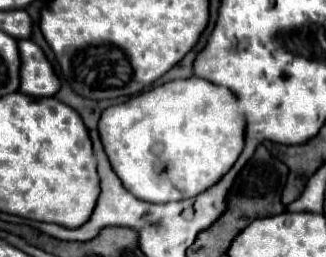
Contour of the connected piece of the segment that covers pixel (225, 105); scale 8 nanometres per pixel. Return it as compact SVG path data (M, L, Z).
M191 77L169 81L131 97L127 103L107 107L99 121L99 135L125 189L137 199L149 203L167 203L195 197L213 187L213 183L217 183L217 179L221 179L221 175L225 175L239 159L245 147L245 127L247 121L233 91L199 77Z

